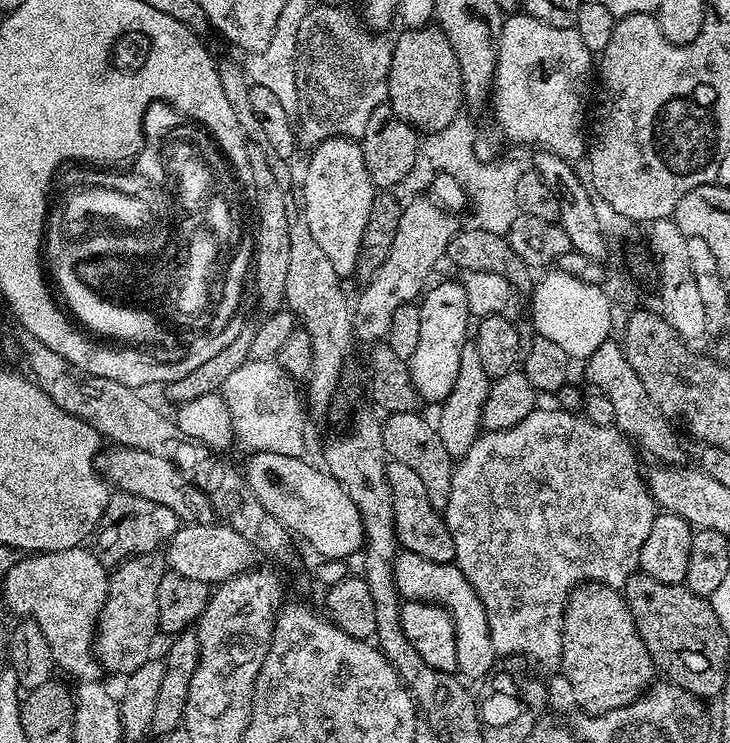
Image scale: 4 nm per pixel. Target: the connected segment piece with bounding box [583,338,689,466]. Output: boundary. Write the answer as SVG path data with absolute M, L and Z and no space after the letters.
M609 338L605 341L583 366L589 382L608 395L608 400L612 403L612 412L618 420L616 422L625 433L631 434L637 441L640 439L645 450L653 452L660 459L657 461L665 465L684 466L689 463L688 452L684 449L679 434L672 429L673 421L652 401L646 386L642 386L642 378L638 378L623 347L617 341L615 344L615 339Z

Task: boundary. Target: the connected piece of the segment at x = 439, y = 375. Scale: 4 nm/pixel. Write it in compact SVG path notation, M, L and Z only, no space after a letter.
M456 279L434 284L423 293L419 301L422 330L414 354L407 360L410 378L424 402L442 402L450 390L454 390L454 382L458 382L458 366L462 362L462 346L470 338L470 313L463 283Z

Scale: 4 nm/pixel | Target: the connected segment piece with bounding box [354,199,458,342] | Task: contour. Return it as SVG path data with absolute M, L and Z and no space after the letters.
M416 200L403 209L389 257L365 283L368 285L365 286L360 301L357 304L355 301L354 336L357 341L383 341L390 330L390 318L394 318L394 310L398 310L398 306L403 304L413 303L425 291L432 267L440 259L445 259L448 244L458 231L458 223L456 224L452 217L455 215L451 211L429 200Z

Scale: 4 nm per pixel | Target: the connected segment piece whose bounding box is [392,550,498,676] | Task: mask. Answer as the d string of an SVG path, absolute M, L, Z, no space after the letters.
M404 550L397 555L392 564L396 589L404 600L426 600L430 604L438 604L448 609L454 622L456 631L456 645L458 646L457 669L468 676L484 676L498 661L498 654L490 638L488 615L484 609L482 598L476 592L476 585L460 564L431 560L430 558Z

